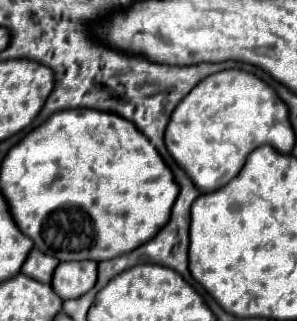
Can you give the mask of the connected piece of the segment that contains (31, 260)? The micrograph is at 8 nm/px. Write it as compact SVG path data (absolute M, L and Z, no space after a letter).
M33 249L21 269L23 275L29 275L31 279L37 279L41 283L51 283L51 277L53 277L53 271L55 267L59 265L57 259L53 259L51 255L45 255L37 249Z

